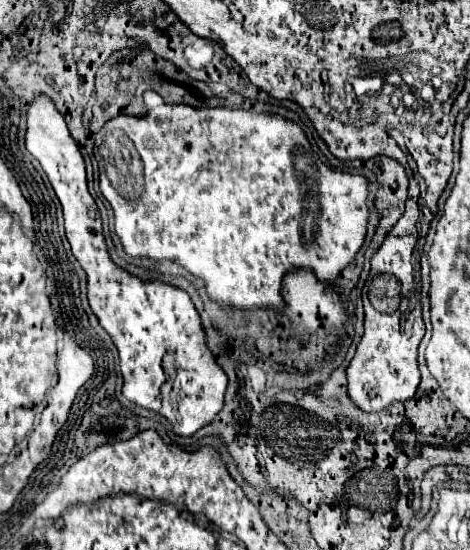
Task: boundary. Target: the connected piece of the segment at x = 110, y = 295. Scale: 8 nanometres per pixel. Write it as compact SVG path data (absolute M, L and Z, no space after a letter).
M39 95L29 107L25 141L27 151L41 163L63 205L65 233L71 251L89 279L89 305L119 349L125 379L123 395L145 409L165 415L177 435L193 435L199 427L209 425L221 411L227 389L227 375L207 347L201 317L193 301L175 285L141 281L111 261L99 209L87 191L85 161L65 127L63 115L59 115L45 95Z

